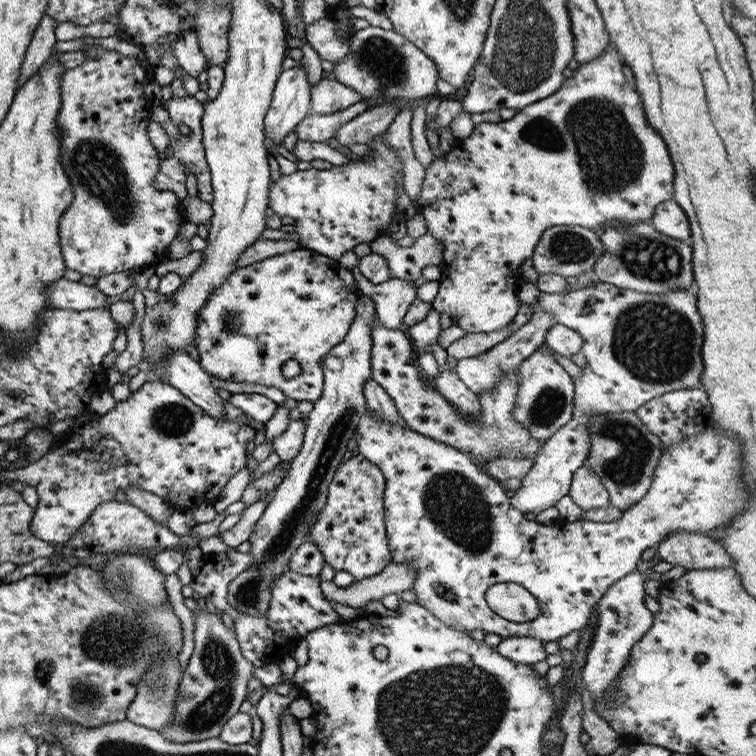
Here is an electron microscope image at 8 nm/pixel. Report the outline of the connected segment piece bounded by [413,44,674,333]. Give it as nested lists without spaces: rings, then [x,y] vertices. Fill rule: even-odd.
[[[608,44],[597,58],[573,71],[573,76],[566,78],[560,88],[547,98],[524,106],[510,120],[501,122],[483,122],[473,126],[470,136],[456,143],[451,150],[444,153],[444,159],[434,159],[433,163],[424,169],[424,177],[417,199],[413,201],[416,212],[421,213],[425,220],[426,233],[437,239],[442,250],[442,260],[439,263],[440,279],[438,291],[430,302],[430,308],[437,312],[445,312],[455,321],[455,324],[467,333],[493,332],[511,323],[517,314],[518,300],[516,291],[522,282],[519,265],[530,258],[542,230],[550,226],[580,226],[595,233],[602,233],[613,223],[633,224],[646,222],[652,217],[655,206],[661,202],[673,199],[674,168],[669,158],[664,140],[655,133],[645,119],[639,94],[629,87],[621,67],[621,57],[614,45]]]

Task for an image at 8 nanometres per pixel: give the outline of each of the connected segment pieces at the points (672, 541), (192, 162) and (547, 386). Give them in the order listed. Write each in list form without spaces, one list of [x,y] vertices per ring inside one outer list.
[[[673,531],[661,539],[657,547],[660,561],[679,565],[685,571],[713,568],[733,568],[723,547],[696,532]]]
[[[199,122],[195,124],[195,128],[189,132],[186,136],[177,136],[177,138],[169,138],[168,145],[166,146],[167,155],[164,159],[161,159],[159,163],[158,173],[151,181],[151,187],[157,191],[170,191],[175,194],[175,197],[179,202],[187,197],[187,191],[185,188],[185,168],[188,168],[193,173],[195,182],[197,185],[196,197],[205,203],[211,203],[211,186],[210,186],[210,174],[208,164],[204,157],[204,150],[202,145],[202,129],[199,128]]]
[[[535,349],[518,366],[519,382],[511,418],[535,440],[545,440],[572,417],[574,386],[572,378],[547,349]]]

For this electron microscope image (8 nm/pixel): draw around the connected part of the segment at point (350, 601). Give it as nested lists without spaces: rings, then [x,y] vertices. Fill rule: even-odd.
[[[390,563],[382,572],[353,582],[347,588],[334,586],[331,581],[319,580],[319,589],[327,601],[361,609],[365,615],[363,607],[369,601],[380,601],[387,594],[409,591],[415,580],[415,569],[405,564]]]

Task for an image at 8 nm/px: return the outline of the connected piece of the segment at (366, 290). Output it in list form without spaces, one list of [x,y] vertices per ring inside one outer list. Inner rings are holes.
[[[356,266],[347,270],[360,294],[370,296],[374,302],[376,320],[389,330],[402,327],[402,318],[415,298],[416,285],[409,280],[390,277],[379,284],[369,282]]]

